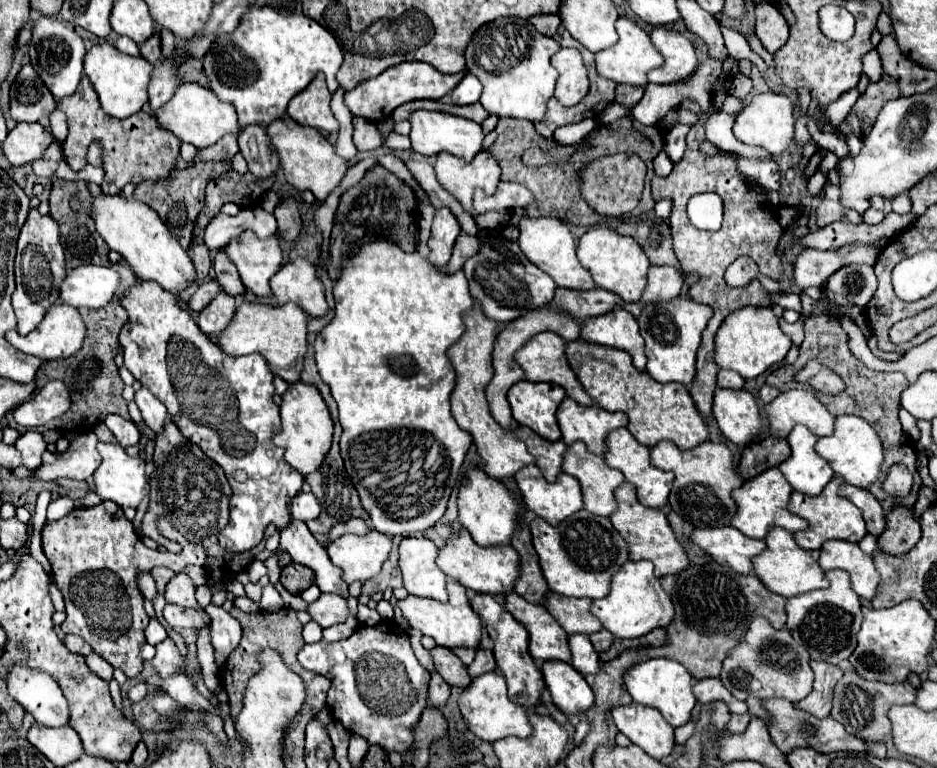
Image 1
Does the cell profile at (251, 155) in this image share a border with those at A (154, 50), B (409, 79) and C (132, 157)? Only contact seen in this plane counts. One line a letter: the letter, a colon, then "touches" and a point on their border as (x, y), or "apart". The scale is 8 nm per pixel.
A: apart
B: apart
C: apart

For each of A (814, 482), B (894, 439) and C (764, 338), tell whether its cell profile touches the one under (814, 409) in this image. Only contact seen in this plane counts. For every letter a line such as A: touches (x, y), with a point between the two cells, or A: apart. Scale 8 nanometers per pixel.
A: touches (806, 426)
B: touches (793, 388)
C: apart

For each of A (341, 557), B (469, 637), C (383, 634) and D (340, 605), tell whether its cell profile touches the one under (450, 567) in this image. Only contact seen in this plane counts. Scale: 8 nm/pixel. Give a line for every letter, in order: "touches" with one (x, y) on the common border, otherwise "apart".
A: apart
B: touches (462, 584)
C: apart
D: apart

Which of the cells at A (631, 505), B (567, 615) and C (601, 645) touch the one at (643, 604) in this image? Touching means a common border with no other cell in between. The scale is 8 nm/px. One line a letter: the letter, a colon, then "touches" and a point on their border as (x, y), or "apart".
A: touches (651, 563)
B: touches (595, 616)
C: touches (610, 632)

